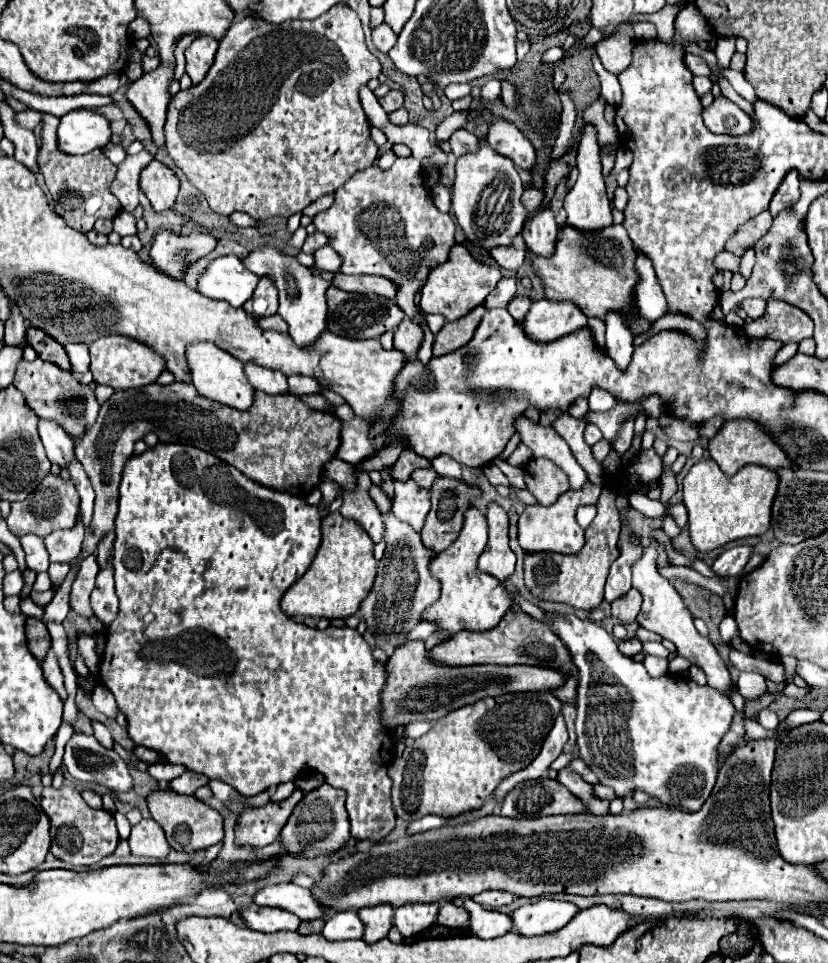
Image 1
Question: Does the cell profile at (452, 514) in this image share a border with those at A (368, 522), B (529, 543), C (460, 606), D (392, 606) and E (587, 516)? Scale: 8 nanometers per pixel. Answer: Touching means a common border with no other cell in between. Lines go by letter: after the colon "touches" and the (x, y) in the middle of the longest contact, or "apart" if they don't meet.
A: apart
B: apart
C: touches (459, 532)
D: touches (425, 545)
E: apart

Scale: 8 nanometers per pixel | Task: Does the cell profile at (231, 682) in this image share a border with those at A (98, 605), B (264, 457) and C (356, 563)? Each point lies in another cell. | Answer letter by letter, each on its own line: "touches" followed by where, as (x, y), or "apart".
A: touches (114, 590)
B: touches (235, 467)
C: touches (301, 576)

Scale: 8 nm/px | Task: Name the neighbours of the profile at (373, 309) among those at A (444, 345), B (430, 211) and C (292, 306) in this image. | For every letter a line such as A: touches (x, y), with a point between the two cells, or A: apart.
A: apart
B: touches (399, 307)
C: touches (327, 307)

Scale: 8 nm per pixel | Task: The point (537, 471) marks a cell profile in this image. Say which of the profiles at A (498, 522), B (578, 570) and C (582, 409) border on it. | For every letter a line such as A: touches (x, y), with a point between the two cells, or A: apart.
A: apart
B: apart
C: apart

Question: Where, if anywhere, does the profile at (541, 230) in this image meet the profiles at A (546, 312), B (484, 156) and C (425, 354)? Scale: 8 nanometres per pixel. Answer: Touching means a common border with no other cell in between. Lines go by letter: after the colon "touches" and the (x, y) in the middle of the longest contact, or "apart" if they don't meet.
A: apart
B: touches (524, 210)
C: apart

